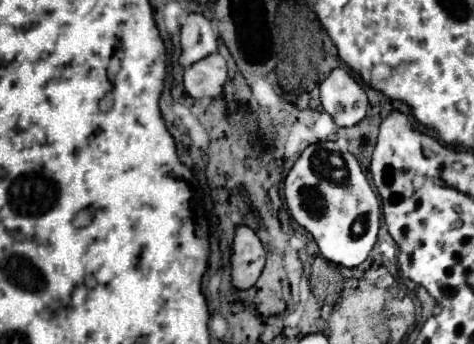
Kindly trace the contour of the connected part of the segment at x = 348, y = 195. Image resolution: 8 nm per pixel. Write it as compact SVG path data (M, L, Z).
M323 141L323 143L313 143L309 145L301 157L295 161L291 171L287 173L283 181L283 195L287 201L287 209L293 215L293 219L305 227L313 239L319 245L321 255L331 261L339 263L341 267L357 267L363 263L373 249L377 241L377 231L379 231L379 217L381 217L381 207L379 199L373 193L367 177L363 175L357 159L349 151L341 151L335 143Z

